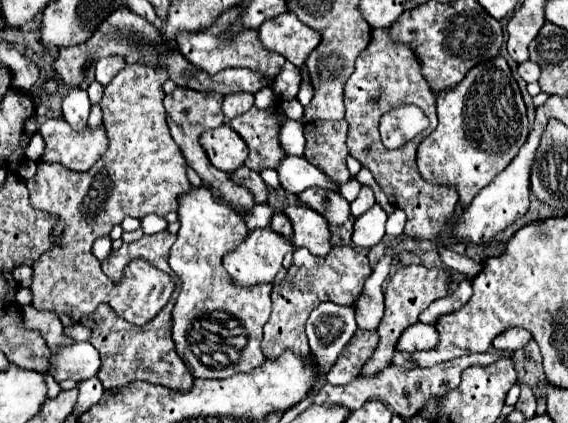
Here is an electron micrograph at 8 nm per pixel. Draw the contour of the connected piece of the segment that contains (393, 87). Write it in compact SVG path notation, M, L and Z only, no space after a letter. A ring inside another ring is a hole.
M389 28L373 30L373 38L369 46L357 56L355 72L345 84L345 108L347 108L345 120L349 124L347 148L351 156L371 170L371 174L387 194L389 202L407 214L407 226L405 226L407 236L427 238L427 240L435 238L437 232L445 226L445 222L453 216L459 194L451 186L427 184L427 180L423 180L417 170L417 164L415 164L417 146L425 136L433 132L437 122L435 94L421 74L419 58L411 50L411 46L397 44L391 38ZM407 102L413 102L425 112L425 116L429 118L429 126L419 136L415 136L409 144L397 150L387 150L379 140L379 120L387 112L387 106L403 106Z

